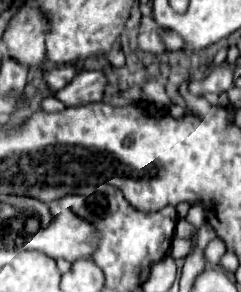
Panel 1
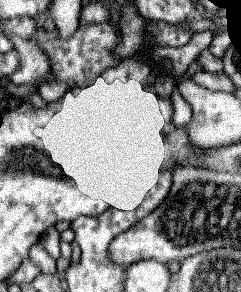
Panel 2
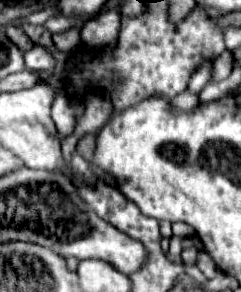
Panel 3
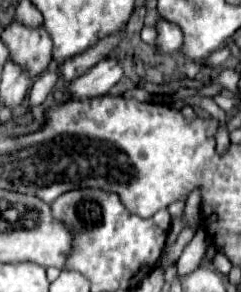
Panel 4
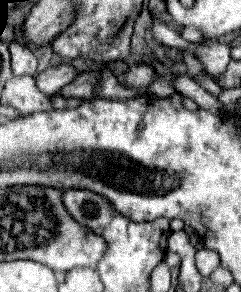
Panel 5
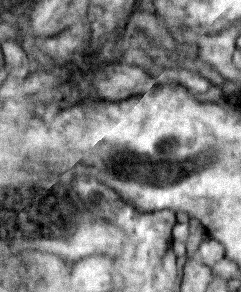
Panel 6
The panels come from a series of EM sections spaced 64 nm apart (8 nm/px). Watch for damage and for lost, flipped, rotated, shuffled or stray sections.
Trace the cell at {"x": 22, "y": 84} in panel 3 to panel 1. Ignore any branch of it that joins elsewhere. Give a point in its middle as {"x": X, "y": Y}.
{"x": 63, "y": 77}

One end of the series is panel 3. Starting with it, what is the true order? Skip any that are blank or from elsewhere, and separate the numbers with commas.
3, 2, 6, 5, 1, 4

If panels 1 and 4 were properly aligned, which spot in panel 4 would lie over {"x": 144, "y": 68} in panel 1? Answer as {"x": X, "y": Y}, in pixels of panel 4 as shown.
{"x": 151, "y": 60}

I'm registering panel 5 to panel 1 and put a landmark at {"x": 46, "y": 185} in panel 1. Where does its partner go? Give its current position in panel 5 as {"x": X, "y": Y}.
{"x": 54, "y": 180}

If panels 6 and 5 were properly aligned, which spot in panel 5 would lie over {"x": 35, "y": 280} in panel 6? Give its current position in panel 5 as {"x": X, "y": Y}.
{"x": 29, "y": 288}

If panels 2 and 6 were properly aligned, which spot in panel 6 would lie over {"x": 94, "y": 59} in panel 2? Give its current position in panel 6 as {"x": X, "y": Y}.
{"x": 140, "y": 64}

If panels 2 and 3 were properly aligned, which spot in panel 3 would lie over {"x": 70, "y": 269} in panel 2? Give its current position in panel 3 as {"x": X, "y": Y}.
{"x": 170, "y": 269}

